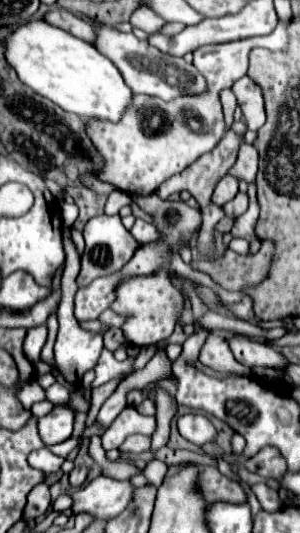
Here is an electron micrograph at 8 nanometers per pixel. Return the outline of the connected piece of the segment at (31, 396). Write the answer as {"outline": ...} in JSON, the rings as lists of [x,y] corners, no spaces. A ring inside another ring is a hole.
{"outline":[[[32,379],[30,383],[26,383],[26,385],[20,389],[18,399],[22,401],[22,405],[24,405],[26,409],[30,409],[34,403],[38,403],[38,401],[46,399],[46,393],[44,393],[44,389],[38,385],[38,381],[36,381],[36,379]]]}

